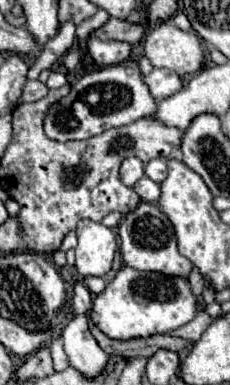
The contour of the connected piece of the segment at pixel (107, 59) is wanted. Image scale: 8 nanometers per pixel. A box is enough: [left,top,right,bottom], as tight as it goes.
[87,38,131,66]

